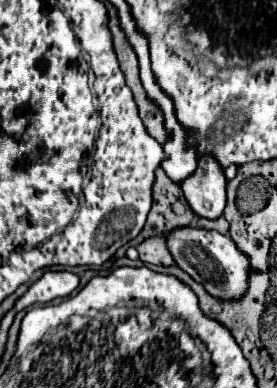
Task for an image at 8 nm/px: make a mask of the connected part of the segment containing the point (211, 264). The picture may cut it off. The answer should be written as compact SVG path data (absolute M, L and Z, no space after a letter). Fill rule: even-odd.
M183 226L173 228L165 232L167 248L177 262L181 270L185 270L195 282L203 284L205 290L221 300L239 298L245 292L247 286L247 272L249 272L249 260L243 252L237 250L235 242L229 236L219 234L217 230L205 230L195 226Z

